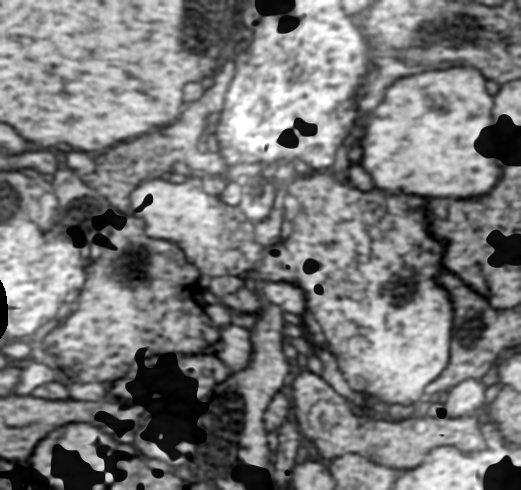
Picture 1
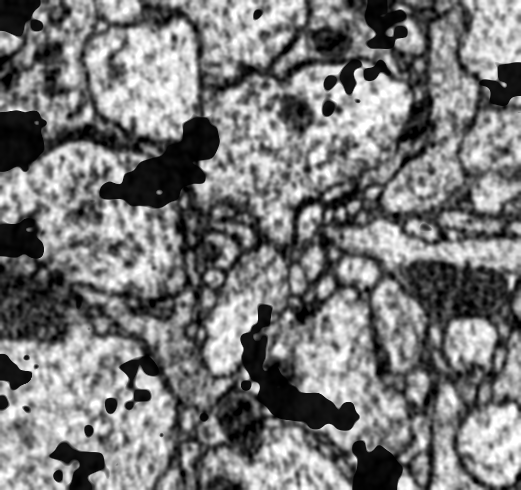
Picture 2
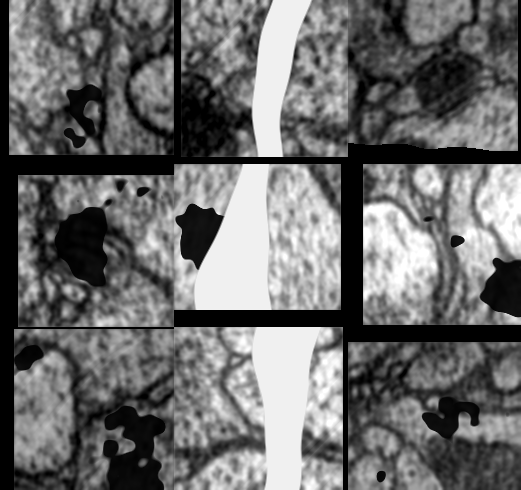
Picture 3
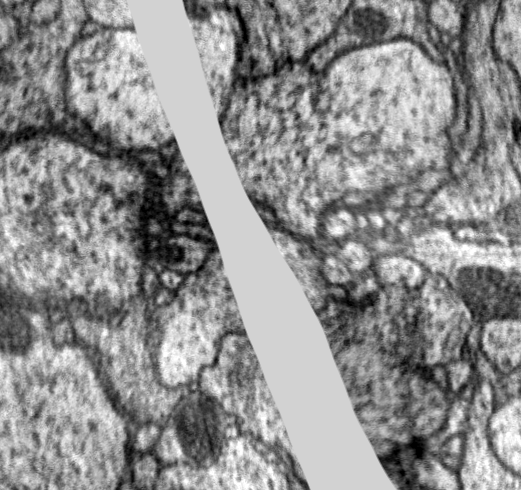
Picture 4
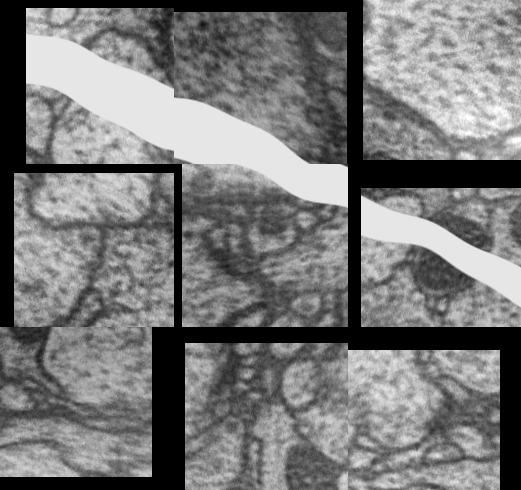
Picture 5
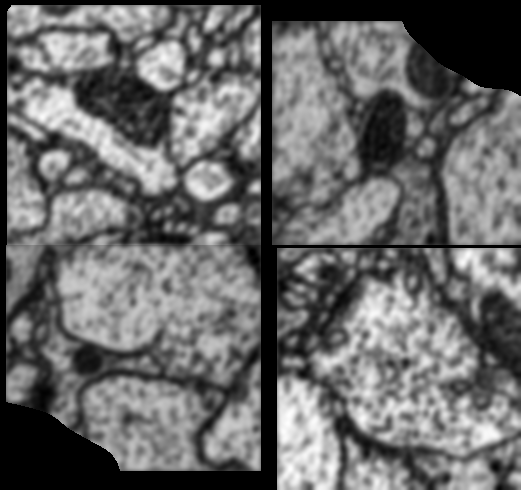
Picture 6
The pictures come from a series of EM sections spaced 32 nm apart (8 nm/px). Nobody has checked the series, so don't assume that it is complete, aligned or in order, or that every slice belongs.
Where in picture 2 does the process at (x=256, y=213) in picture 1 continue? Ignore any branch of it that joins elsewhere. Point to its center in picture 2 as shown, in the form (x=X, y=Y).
(x=217, y=250)

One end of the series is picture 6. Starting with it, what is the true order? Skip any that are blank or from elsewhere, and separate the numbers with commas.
6, 5, 4, 3, 2, 1

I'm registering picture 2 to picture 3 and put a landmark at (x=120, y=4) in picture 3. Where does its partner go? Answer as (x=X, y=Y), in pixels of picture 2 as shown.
(x=448, y=344)

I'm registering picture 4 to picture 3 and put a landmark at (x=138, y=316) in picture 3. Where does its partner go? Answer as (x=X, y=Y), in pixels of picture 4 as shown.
(x=226, y=294)

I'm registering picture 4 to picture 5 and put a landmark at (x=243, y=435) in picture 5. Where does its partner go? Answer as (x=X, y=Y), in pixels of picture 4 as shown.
(x=448, y=221)

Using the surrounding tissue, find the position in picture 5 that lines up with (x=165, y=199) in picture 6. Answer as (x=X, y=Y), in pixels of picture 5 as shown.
(x=263, y=405)

